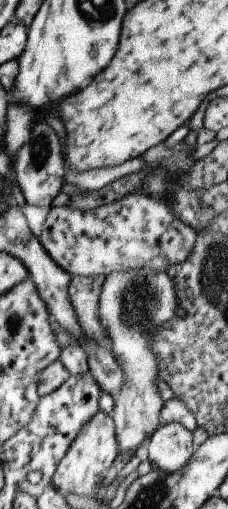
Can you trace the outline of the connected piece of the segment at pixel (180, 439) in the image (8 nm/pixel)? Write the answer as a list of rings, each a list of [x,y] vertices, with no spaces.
[[[162,423],[157,431],[149,438],[148,460],[152,469],[163,473],[175,473],[192,461],[194,445],[193,432],[185,429],[181,423]]]

